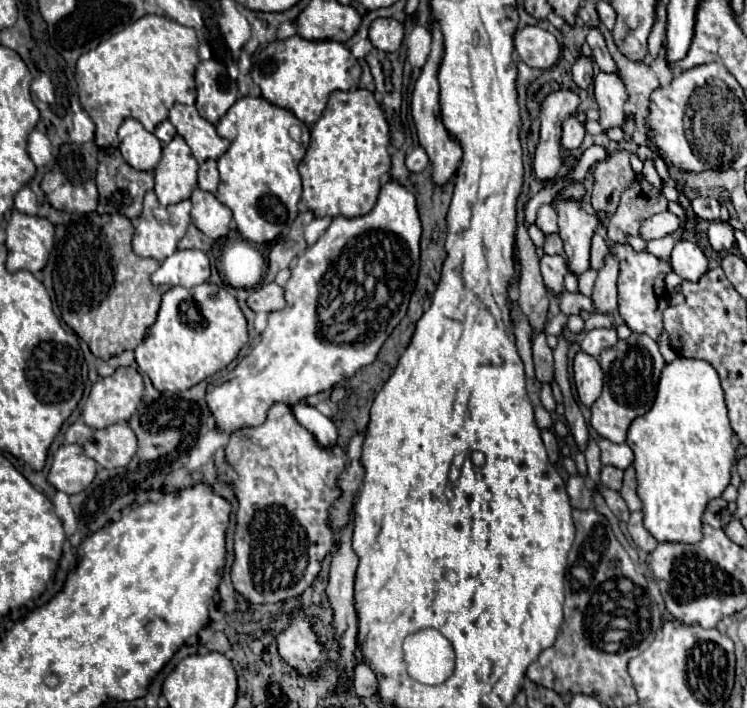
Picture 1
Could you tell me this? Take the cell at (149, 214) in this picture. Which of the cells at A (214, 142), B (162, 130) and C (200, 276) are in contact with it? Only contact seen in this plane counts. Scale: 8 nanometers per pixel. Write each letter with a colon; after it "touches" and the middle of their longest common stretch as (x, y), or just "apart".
A: apart
B: apart
C: touches (168, 256)

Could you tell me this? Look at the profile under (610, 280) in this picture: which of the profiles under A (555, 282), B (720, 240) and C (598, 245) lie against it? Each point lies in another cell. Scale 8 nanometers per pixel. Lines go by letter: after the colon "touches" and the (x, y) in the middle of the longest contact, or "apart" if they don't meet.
A: apart
B: apart
C: touches (603, 259)

